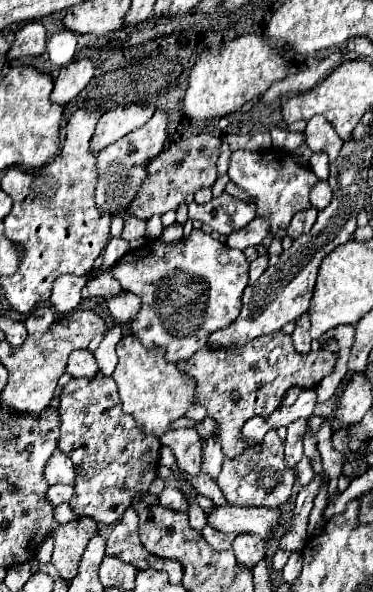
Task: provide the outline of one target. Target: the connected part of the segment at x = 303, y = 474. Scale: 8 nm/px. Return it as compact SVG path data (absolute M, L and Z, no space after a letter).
M304 457L300 463L298 463L296 473L296 476L302 487L309 484L315 477L315 472L312 469L312 465L308 463L308 459L306 459L306 457Z

